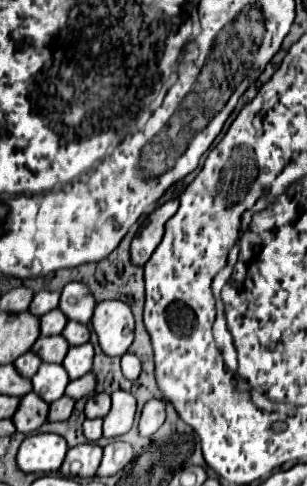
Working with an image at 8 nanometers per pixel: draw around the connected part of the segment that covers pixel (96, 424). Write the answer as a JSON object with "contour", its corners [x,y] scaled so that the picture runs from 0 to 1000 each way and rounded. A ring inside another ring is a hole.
{"contour":[[[280,862],[267,879],[287,907],[319,907],[332,899],[332,862]]]}

